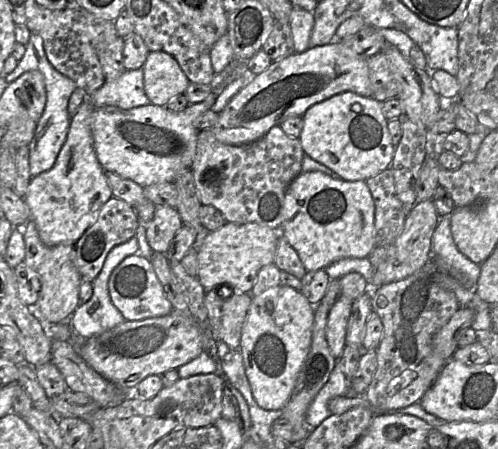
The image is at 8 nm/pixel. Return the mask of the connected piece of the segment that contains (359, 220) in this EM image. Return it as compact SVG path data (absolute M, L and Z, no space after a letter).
M321 171L300 173L289 185L280 235L298 253L307 272L343 258L368 258L375 244L375 204L364 180L345 181Z

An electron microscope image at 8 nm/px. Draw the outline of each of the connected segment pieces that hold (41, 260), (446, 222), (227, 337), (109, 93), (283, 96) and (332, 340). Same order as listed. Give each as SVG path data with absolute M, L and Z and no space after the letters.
M33 221L22 228L25 243L24 264L37 276L40 282L38 301L33 309L46 325L66 323L79 304L79 291L82 278L74 265L75 245L60 244L54 247L45 245Z
M450 216L440 217L432 236L432 258L440 259L464 276L468 289L475 289L481 264L471 261L457 248L450 225Z
M216 288L205 293L208 327L218 341L232 349L240 348L242 329L251 301L250 293L234 293L226 299L218 296Z
M143 68L126 70L118 78L106 80L99 89L89 94L89 100L96 108L114 106L121 110L150 104L144 92Z
M340 42L315 46L272 62L265 71L253 76L219 113L218 122L211 130L220 143L226 145L250 143L264 136L273 126L279 126L285 119L293 116L302 117L312 105L346 91L372 97L367 58L357 56Z
M341 296L329 311L326 339L332 355L339 359L346 346L346 333L353 300Z

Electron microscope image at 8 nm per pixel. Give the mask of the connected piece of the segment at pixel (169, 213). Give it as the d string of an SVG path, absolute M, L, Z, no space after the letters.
M155 206L153 219L143 226L151 249L157 253L166 254L171 241L182 228L183 222L175 208Z

